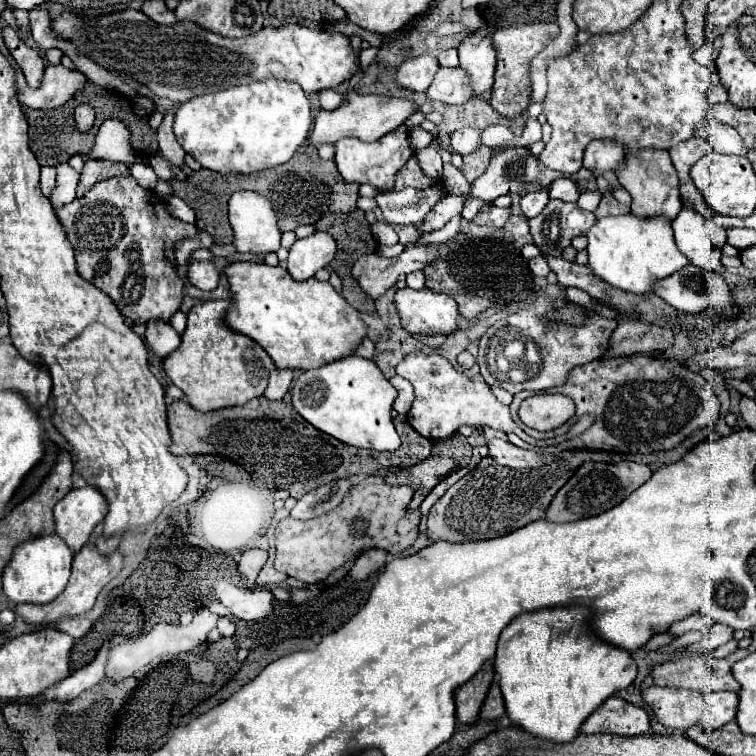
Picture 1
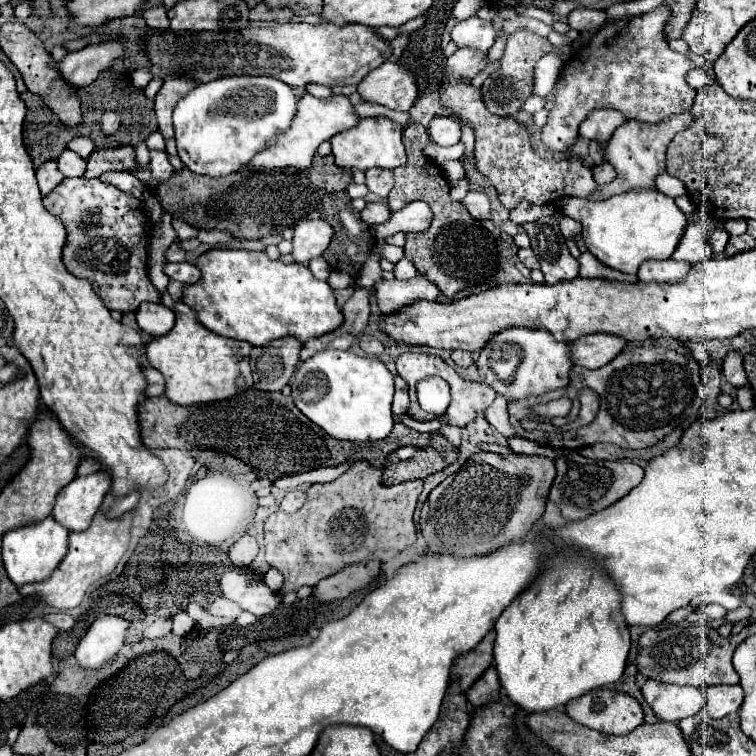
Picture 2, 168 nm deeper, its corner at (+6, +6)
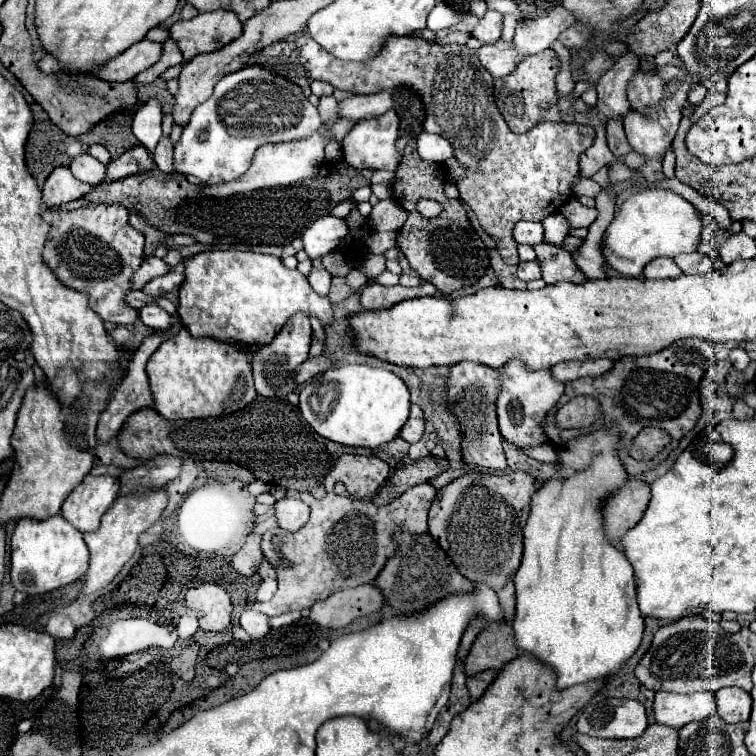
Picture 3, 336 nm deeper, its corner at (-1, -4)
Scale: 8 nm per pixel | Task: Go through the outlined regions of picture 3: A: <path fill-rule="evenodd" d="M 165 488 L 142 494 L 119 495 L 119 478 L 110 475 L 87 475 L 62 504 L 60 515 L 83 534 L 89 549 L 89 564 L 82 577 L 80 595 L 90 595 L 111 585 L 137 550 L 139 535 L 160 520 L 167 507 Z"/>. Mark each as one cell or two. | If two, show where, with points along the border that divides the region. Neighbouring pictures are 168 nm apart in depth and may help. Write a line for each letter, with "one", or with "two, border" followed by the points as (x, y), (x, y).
A: two, border (119, 495), (103, 513), (97, 528), (83, 534)

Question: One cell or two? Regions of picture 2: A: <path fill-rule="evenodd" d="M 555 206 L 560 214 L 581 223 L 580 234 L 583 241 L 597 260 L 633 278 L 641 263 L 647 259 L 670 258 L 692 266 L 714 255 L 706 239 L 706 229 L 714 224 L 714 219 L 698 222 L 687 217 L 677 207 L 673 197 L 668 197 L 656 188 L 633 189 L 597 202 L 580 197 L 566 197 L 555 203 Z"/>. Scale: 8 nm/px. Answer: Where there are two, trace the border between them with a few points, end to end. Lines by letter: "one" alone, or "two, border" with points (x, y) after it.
A: two, border (689, 218), (678, 243), (672, 250), (670, 258)

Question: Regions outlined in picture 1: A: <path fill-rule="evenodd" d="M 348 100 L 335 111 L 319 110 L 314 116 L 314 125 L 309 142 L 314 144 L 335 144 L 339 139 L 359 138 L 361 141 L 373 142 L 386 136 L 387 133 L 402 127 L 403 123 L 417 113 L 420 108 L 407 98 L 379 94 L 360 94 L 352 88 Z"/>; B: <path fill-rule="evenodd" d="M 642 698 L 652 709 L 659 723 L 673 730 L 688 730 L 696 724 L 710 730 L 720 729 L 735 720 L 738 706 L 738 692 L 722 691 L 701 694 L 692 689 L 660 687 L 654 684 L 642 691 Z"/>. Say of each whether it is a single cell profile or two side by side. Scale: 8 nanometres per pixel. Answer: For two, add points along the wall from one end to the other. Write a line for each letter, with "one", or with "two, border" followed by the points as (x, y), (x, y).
A: one
B: two, border (704, 694), (699, 710), (698, 723)

